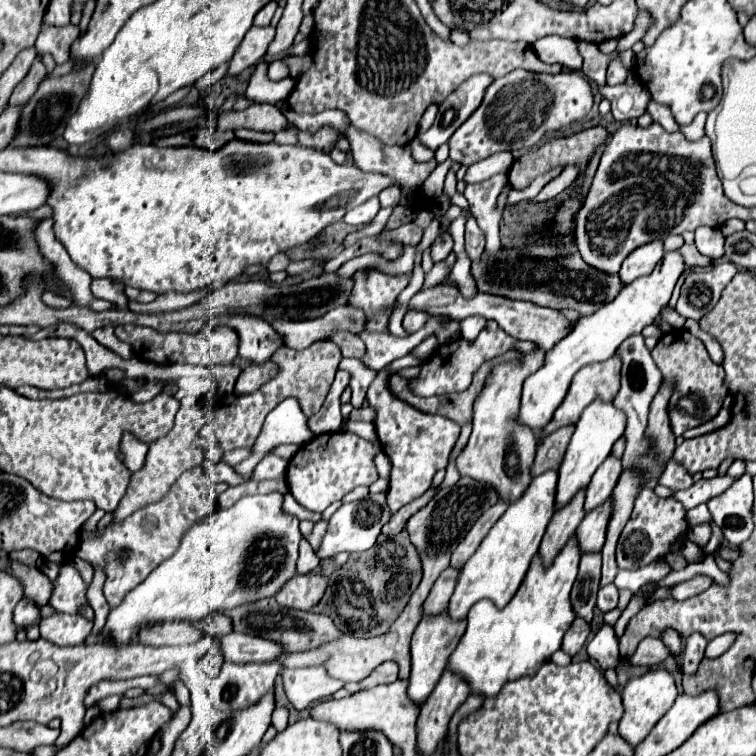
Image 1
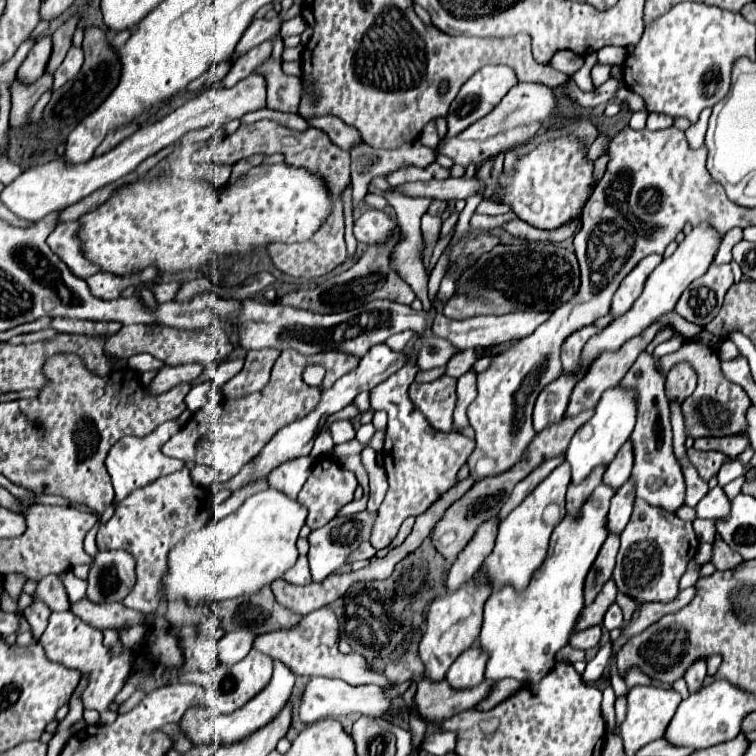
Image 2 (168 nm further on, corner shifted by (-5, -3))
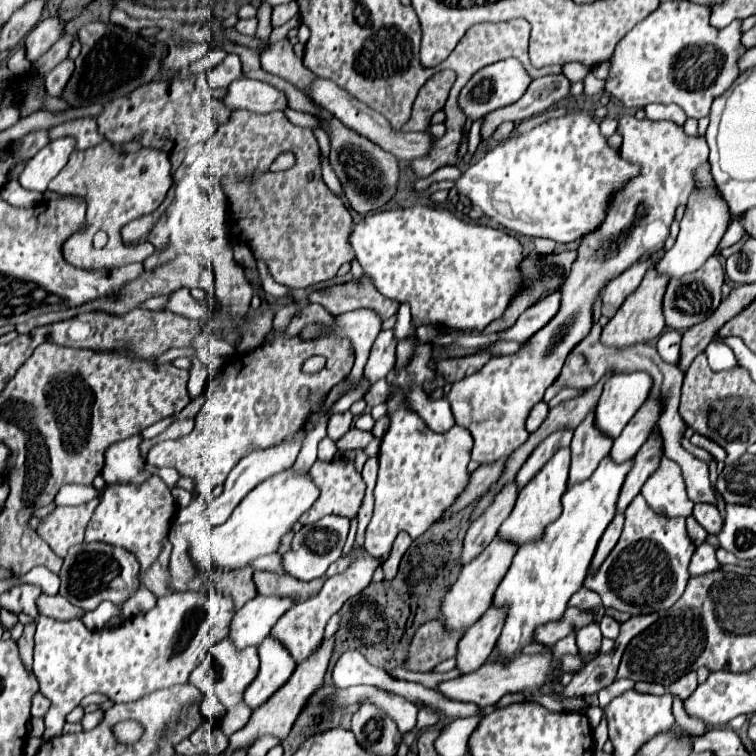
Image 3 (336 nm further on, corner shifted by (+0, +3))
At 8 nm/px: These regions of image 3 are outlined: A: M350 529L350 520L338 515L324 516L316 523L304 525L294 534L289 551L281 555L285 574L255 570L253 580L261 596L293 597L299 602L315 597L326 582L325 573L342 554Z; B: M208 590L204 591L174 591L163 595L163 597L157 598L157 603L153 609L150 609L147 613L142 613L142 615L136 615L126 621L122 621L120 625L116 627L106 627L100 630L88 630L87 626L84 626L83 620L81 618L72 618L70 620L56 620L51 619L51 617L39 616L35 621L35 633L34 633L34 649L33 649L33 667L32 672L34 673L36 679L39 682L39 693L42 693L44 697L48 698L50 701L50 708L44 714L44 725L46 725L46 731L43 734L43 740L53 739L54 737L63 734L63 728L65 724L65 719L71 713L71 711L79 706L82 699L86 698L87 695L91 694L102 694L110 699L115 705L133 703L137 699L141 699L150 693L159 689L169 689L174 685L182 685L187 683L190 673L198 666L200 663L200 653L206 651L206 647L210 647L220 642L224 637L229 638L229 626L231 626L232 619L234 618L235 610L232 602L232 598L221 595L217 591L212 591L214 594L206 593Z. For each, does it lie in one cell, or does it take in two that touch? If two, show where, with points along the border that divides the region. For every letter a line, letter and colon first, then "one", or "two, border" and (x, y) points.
A: two, border (285, 574), (290, 574), (305, 581), (324, 576)
B: one

